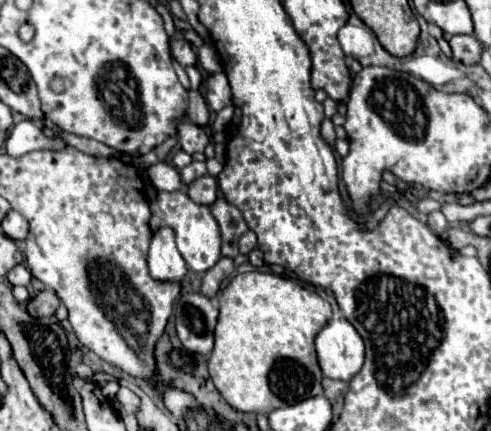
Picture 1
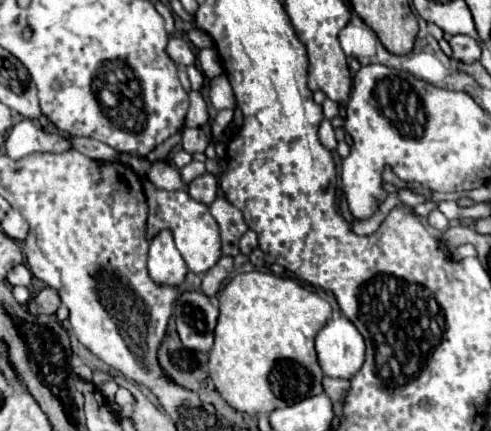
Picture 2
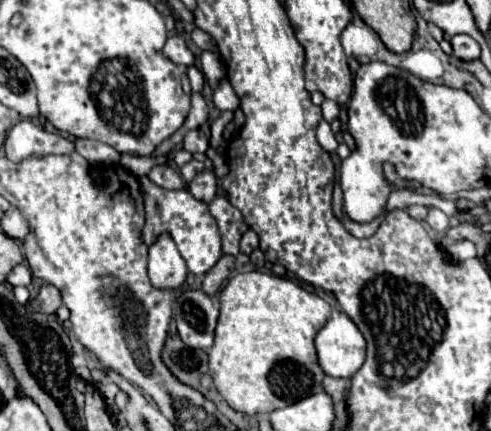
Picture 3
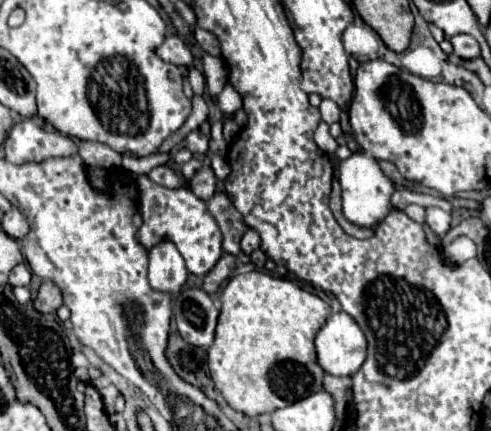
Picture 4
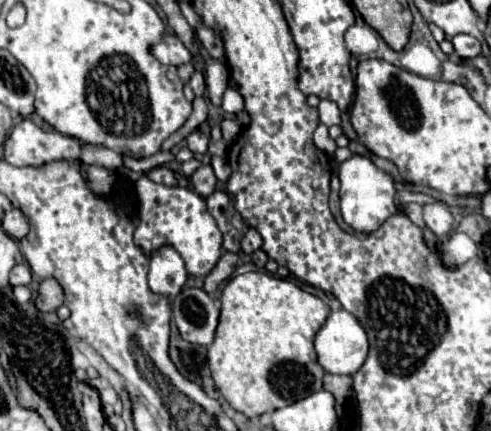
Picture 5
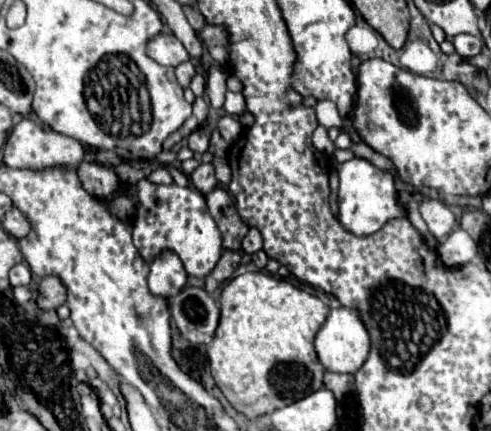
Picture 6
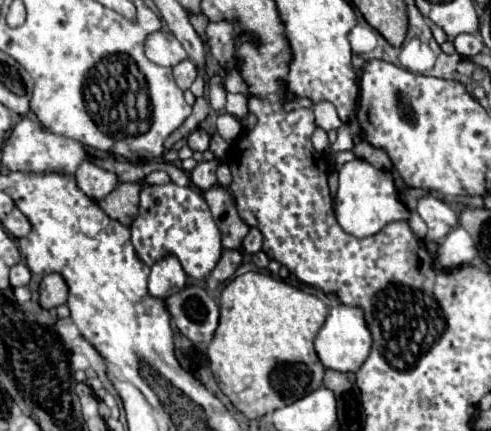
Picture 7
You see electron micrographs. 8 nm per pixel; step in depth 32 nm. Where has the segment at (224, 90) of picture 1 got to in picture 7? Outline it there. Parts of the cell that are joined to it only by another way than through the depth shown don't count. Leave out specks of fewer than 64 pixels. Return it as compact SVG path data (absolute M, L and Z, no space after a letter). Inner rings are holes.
M228 94L226 112L240 118L240 120L246 118L248 116L248 98L244 94Z

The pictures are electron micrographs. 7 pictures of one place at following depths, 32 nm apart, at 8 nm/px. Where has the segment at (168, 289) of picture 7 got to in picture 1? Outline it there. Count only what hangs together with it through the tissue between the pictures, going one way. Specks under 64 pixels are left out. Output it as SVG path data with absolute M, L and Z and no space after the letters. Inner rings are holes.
M160 228L152 236L148 252L150 276L160 282L180 282L186 274L186 262L180 256L172 228Z

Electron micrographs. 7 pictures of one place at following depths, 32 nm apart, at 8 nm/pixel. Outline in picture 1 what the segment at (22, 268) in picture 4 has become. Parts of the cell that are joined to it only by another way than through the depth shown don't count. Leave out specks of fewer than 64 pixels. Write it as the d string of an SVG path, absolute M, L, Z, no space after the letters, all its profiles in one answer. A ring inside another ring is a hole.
M18 264L16 268L12 268L12 270L6 274L6 278L8 278L8 282L10 282L10 284L28 286L28 284L30 284L32 274L30 274L30 270L28 270L24 264Z

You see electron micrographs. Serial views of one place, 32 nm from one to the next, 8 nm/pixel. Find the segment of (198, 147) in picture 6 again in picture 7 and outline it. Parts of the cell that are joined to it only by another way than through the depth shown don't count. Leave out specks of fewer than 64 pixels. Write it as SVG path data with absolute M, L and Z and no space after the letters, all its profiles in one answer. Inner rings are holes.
M198 128L198 130L194 130L194 132L188 136L188 146L190 146L192 150L204 152L204 150L208 150L208 144L210 144L210 136L208 136L208 132L206 132L204 128Z

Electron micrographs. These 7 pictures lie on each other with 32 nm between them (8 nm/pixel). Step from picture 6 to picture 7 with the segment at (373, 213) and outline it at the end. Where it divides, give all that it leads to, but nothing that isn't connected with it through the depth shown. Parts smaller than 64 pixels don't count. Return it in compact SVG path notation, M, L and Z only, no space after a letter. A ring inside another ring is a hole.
M355 158L352 162L346 162L338 172L340 184L334 198L334 214L344 232L356 238L366 238L376 234L384 224L410 218L410 210L404 206L404 202L400 202L399 192L390 171L381 171L366 160Z

